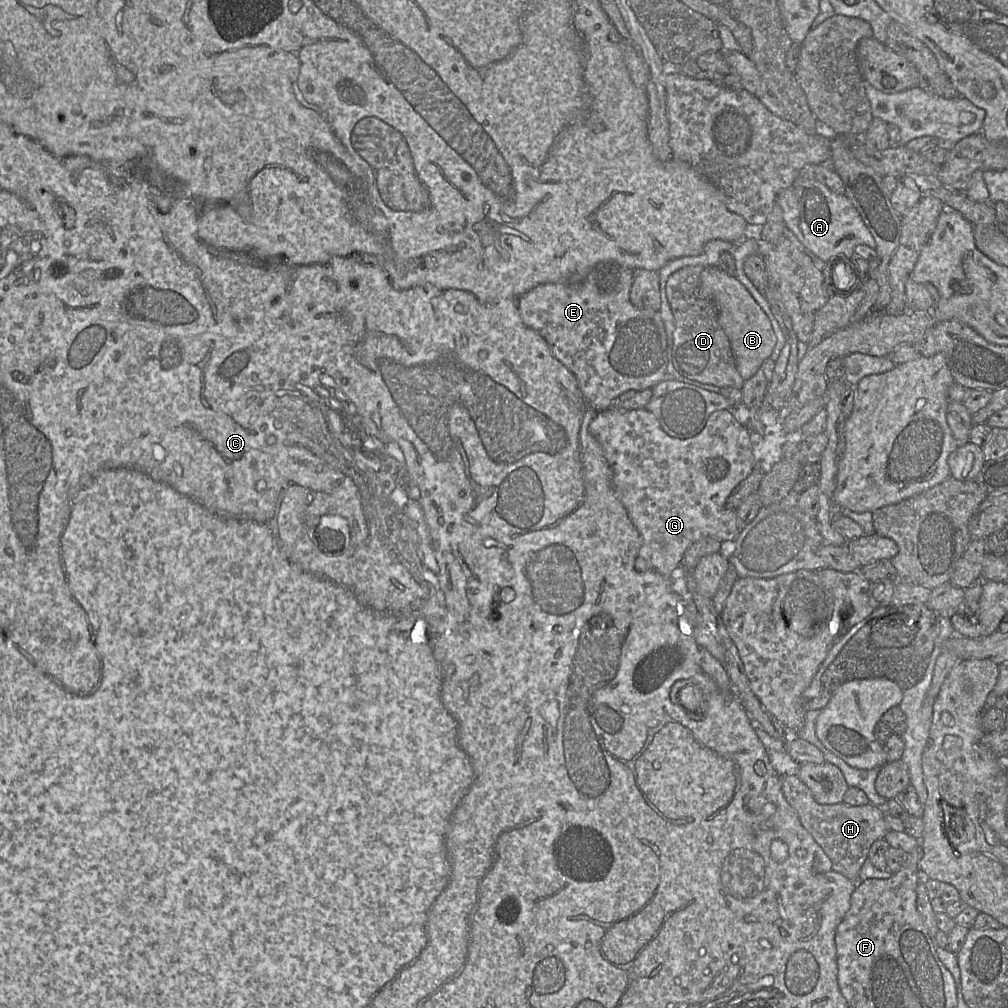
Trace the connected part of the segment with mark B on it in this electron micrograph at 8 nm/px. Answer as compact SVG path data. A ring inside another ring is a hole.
M708 266L701 272L698 297L711 301L716 307L718 322L729 339L737 371L744 380L751 378L771 356L776 343L769 318L743 284L717 266Z

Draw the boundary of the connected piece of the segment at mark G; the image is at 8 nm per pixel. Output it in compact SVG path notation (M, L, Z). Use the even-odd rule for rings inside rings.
M609 408L596 412L589 424L589 431L602 446L605 457L613 472L613 487L640 535L641 547L635 561L637 570L654 570L664 577L671 577L680 569L680 562L683 559L684 553L692 543L706 537L716 539L719 542L736 539L739 533L736 510L726 508L725 502L734 488L751 473L754 467L754 456L752 453L750 432L736 419L733 409L715 410L710 414L706 423L689 423L683 425L679 421L675 421L671 422L671 425L662 425L655 415L647 408L631 410Z

